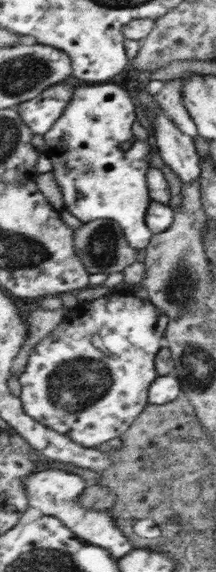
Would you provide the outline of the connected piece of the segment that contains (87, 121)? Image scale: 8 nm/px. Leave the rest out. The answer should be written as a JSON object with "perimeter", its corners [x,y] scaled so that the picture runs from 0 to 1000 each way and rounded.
{"perimeter":[[[454,147],[454,150],[370,150],[370,154],[347,154],[343,173],[315,182],[292,201],[273,205],[269,213],[250,220],[199,234],[199,241],[213,247],[213,266],[204,269],[241,281],[250,295],[236,299],[245,308],[282,329],[292,339],[292,348],[301,350],[296,365],[324,371],[333,378],[352,378],[361,385],[384,390],[426,388],[444,383],[500,383],[528,386],[556,393],[565,404],[574,404],[574,414],[593,421],[593,427],[611,434],[671,434],[699,418],[713,416],[713,409],[681,393],[681,371],[694,367],[699,360],[699,334],[694,323],[681,316],[685,294],[694,294],[694,276],[704,276],[704,267],[713,260],[676,245],[630,245],[630,238],[611,234],[611,213],[630,206],[630,185],[620,185],[620,175],[602,168],[602,161],[583,161],[574,154],[556,150],[528,150],[528,147]]]}

